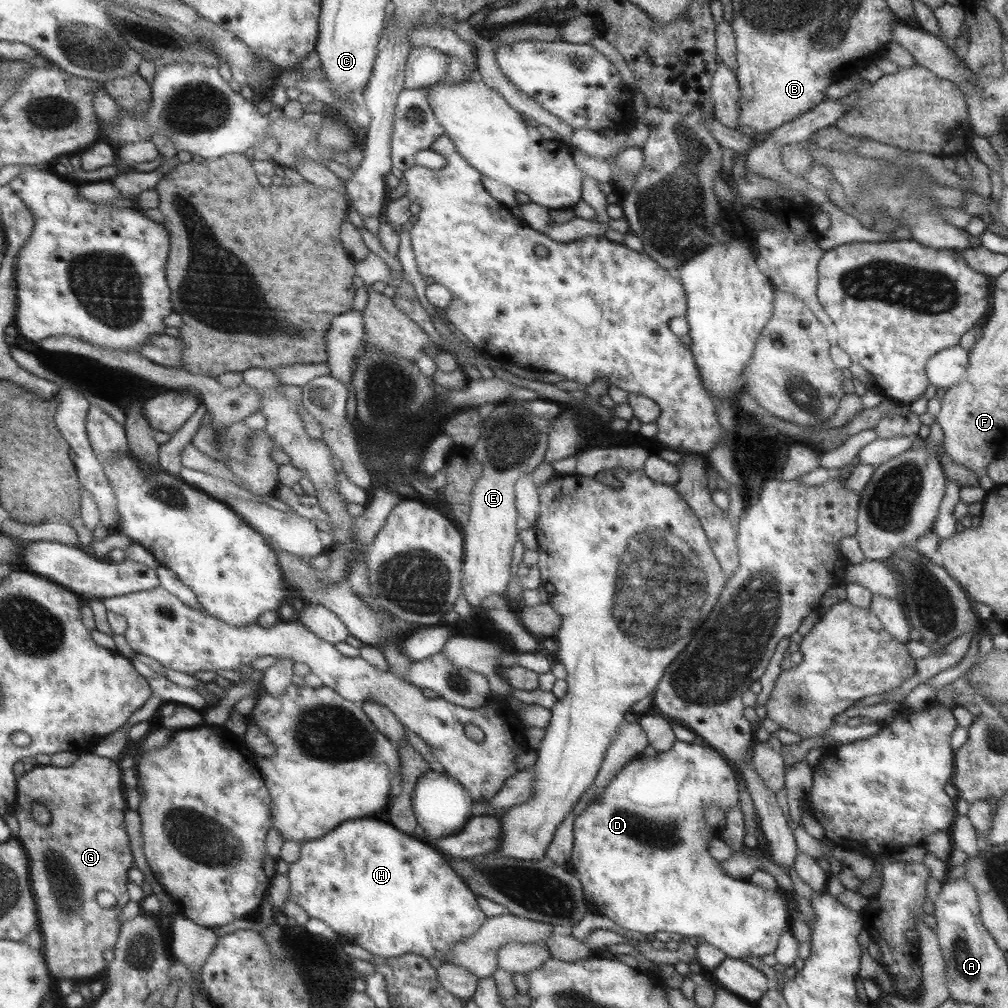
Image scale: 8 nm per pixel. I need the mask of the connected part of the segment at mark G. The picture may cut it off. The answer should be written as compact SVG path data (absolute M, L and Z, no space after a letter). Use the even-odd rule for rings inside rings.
M89 752L78 755L69 766L35 764L16 779L16 838L28 856L30 887L35 896L38 931L43 942L41 951L47 971L55 980L71 979L76 983L89 980L106 968L108 954L117 943L120 925L118 916L129 899L126 891L129 881L127 871L134 865L124 827L124 810L127 805L121 772L118 762ZM32 802L49 811L50 819L46 825L40 825L32 818ZM100 890L111 892L116 897L116 904L109 908L99 906L95 894Z

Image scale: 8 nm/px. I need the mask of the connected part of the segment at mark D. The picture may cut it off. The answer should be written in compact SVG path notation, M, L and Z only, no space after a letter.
M675 740L669 750L657 752L654 757L644 755L641 752L638 756L627 761L627 764L607 783L603 792L594 801L591 801L581 814L576 815L572 822L573 848L566 868L574 872L574 875L580 880L584 898L587 900L590 910L607 916L625 931L640 932L645 935L663 931L680 934L681 937L690 939L701 937L705 943L724 952L725 957L728 958L743 959L749 956L758 958L774 954L777 940L781 933L788 931L790 922L788 908L785 899L782 898L781 891L779 889L763 890L763 888L751 884L748 880L729 876L708 851L710 840L718 838L720 832L718 834L717 831L709 830L703 811L708 804L714 804L726 814L734 804L738 804L737 774L731 763L714 748L706 744L700 745L681 740Z

